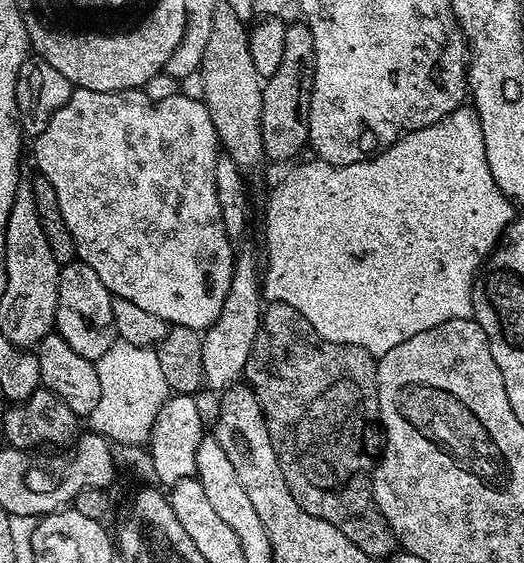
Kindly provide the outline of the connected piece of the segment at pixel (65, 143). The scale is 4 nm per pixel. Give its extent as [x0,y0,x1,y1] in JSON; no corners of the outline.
[34,89,236,331]

